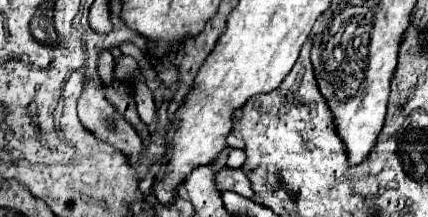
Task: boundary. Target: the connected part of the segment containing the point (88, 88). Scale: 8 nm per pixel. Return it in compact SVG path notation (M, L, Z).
M87 81L77 101L77 113L85 129L93 131L97 139L115 147L117 151L125 151L131 163L135 163L139 153L145 149L135 129L105 99L105 89L101 81Z

